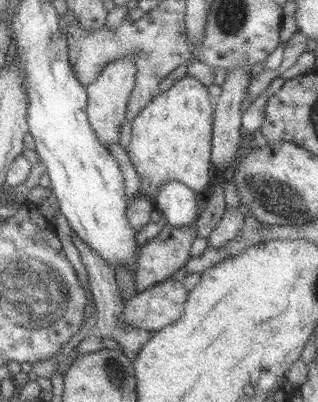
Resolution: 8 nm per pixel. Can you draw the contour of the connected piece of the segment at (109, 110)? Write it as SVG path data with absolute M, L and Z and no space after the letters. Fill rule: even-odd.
M122 56L107 63L95 83L86 86L88 94L87 114L90 125L94 128L97 138L108 149L110 144L118 144L121 136L121 125L126 121L127 105L134 91L136 80L135 59Z

